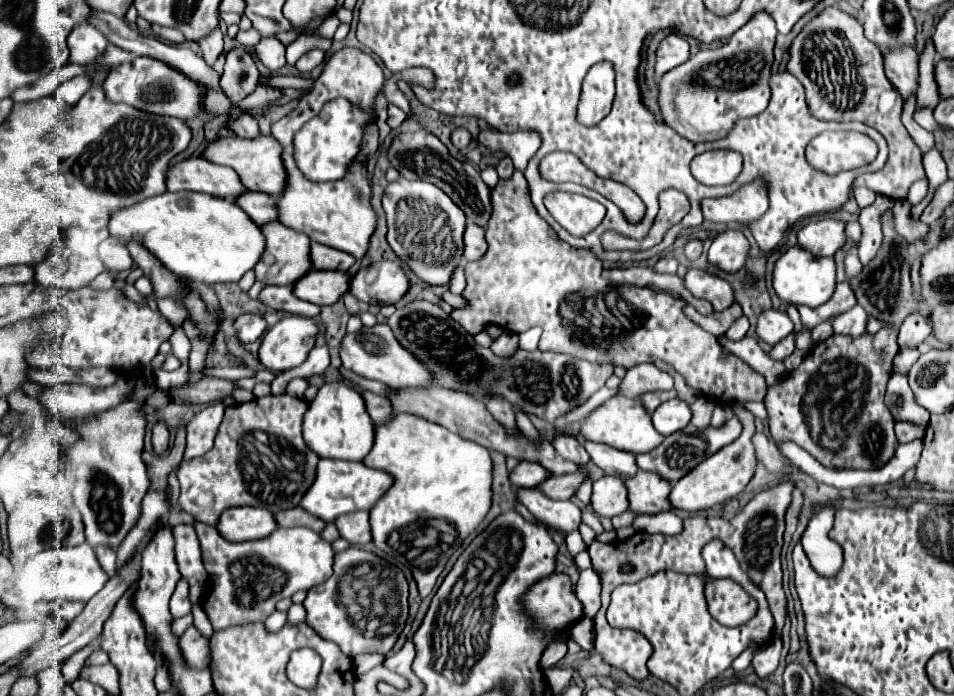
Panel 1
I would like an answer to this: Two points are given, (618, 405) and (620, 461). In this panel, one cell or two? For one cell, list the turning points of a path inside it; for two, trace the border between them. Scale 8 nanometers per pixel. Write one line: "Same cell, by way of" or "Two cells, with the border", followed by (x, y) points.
Two cells, with the border (578, 431), (584, 436), (584, 439), (596, 443), (608, 444), (613, 448), (618, 448), (619, 450), (624, 450), (625, 452), (632, 452), (636, 455)

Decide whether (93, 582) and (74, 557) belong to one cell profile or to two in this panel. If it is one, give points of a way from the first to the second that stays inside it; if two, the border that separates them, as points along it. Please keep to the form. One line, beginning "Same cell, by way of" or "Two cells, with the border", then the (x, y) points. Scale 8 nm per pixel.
Same cell, by way of (84, 571)

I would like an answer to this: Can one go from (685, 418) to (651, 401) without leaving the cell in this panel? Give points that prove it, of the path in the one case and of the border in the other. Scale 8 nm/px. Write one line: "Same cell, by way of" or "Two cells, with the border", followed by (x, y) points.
Two cells, with the border (652, 413), (655, 412), (655, 410), (657, 410), (657, 408), (659, 408), (661, 404), (664, 404), (665, 402), (668, 402), (669, 400), (678, 397)

